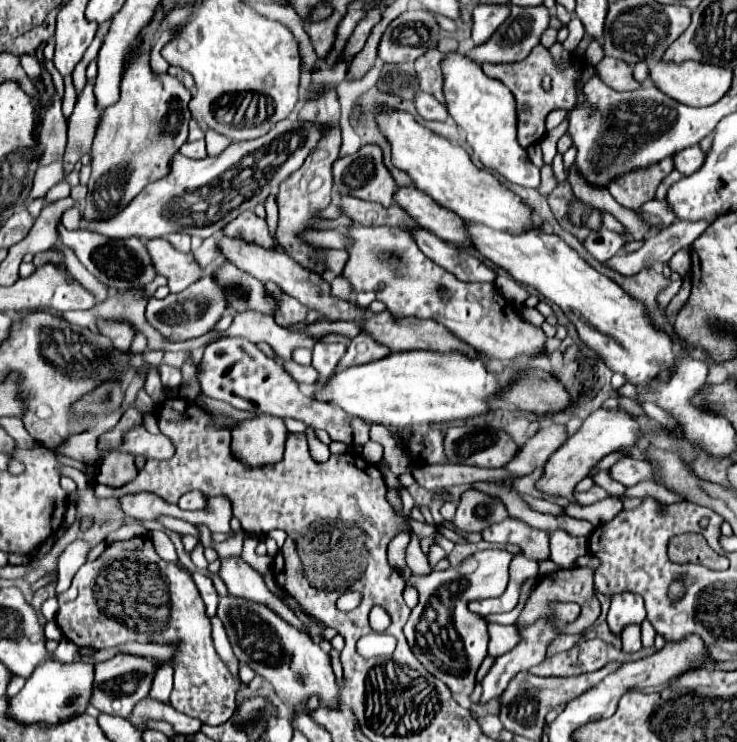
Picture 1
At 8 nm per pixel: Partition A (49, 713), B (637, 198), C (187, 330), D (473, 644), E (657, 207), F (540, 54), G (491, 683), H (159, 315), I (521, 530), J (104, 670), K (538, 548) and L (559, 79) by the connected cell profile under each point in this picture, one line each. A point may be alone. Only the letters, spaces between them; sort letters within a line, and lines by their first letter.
A
B
C H
D
E
F L
G
I K
J

